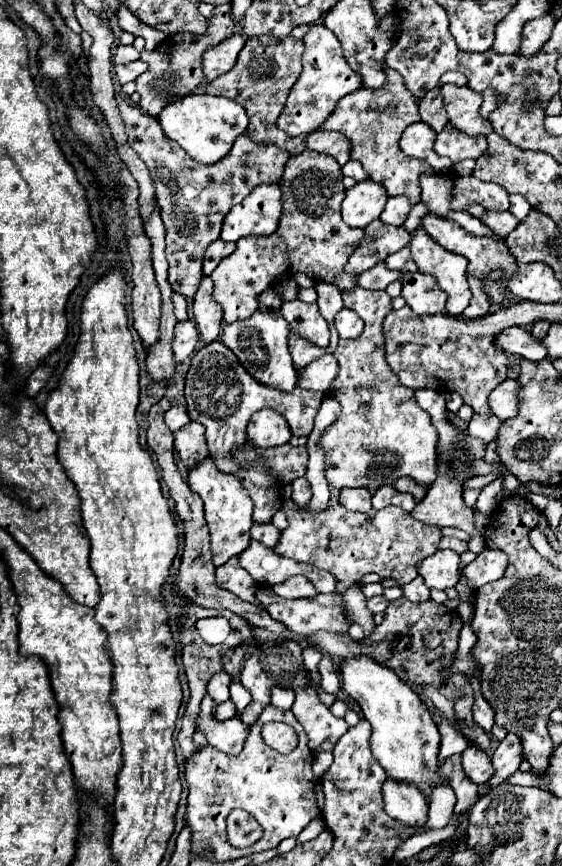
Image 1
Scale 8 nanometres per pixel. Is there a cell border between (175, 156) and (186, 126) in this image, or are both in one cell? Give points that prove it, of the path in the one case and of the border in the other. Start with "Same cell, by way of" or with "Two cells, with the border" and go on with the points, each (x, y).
Two cells, with the border (157, 118), (165, 135), (174, 142), (177, 142), (195, 161), (207, 165), (215, 163)

